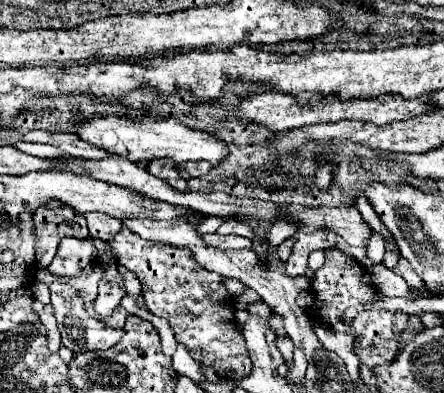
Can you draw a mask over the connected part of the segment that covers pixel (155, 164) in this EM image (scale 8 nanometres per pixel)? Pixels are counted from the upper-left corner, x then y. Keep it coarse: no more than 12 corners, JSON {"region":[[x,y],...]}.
{"region":[[154,159],[148,173],[178,191],[188,191],[172,159]]}

